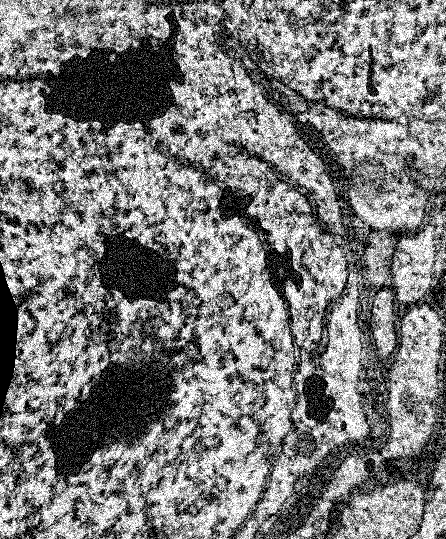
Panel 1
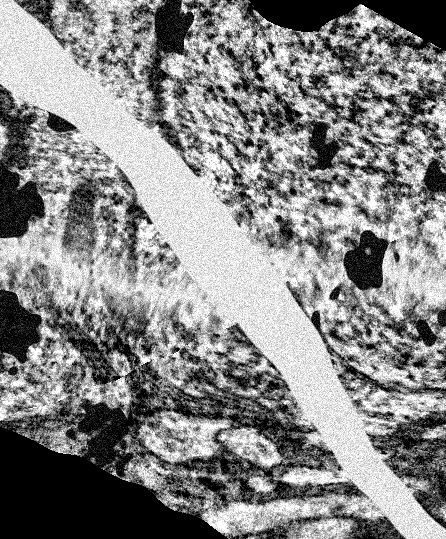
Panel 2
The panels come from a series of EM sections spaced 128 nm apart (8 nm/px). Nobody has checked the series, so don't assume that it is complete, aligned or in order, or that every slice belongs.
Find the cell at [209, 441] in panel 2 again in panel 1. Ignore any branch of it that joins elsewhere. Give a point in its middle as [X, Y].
[412, 261]

